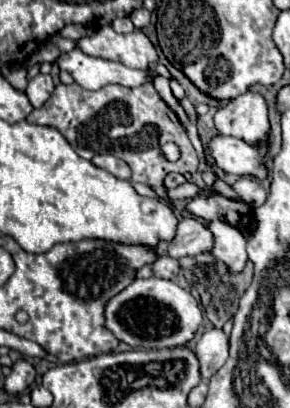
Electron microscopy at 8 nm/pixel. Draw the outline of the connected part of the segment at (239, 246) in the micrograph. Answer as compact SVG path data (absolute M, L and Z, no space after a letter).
M221 220L209 222L207 228L211 228L213 234L213 248L209 254L227 264L229 272L241 272L249 260L245 250L245 236L235 226Z

